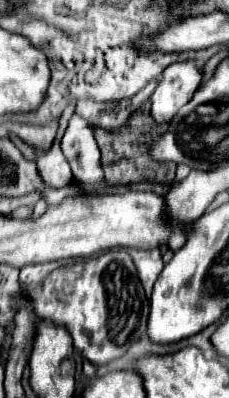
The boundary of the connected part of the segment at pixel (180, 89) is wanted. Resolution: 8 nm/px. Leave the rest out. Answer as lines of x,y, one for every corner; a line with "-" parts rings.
184,60
170,64
162,74
162,82
150,98
152,118
156,122
172,120
172,116
190,102
200,84
202,70
196,66
196,62

